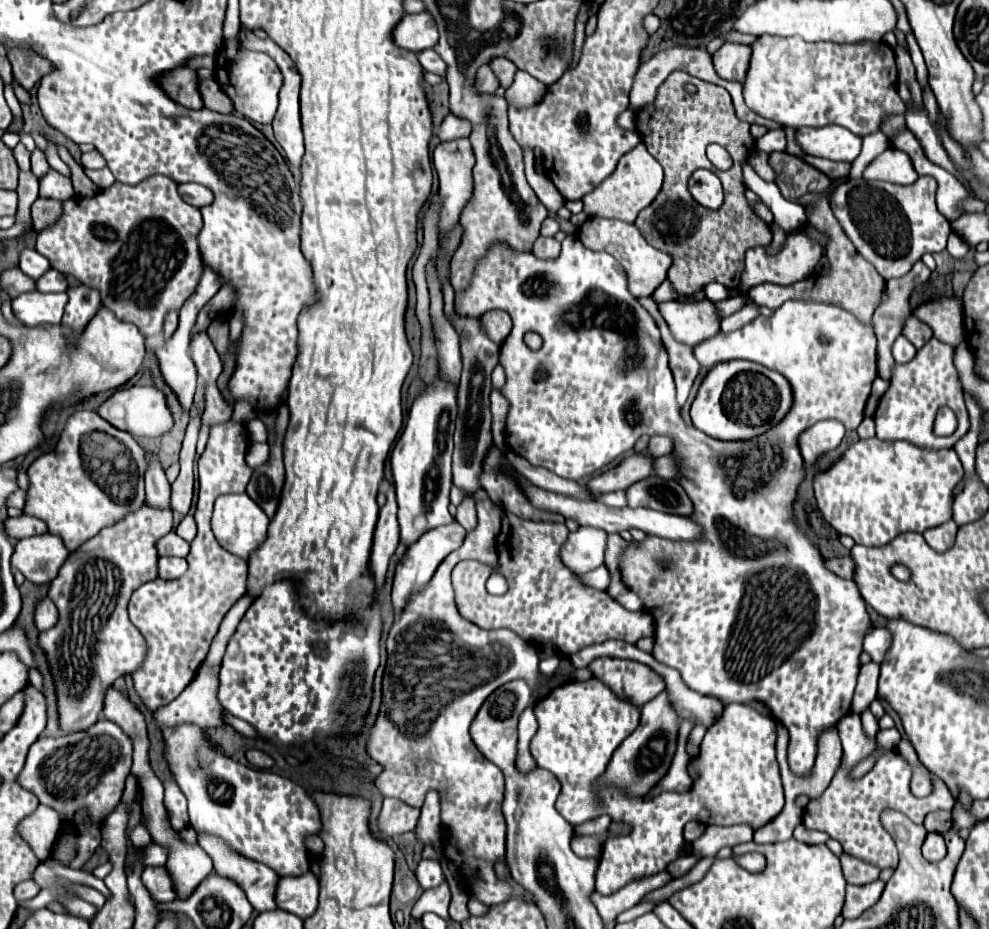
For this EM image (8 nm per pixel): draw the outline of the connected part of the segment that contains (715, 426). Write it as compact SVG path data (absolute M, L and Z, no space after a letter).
M752 361L718 363L706 375L690 415L696 429L720 441L746 441L776 427L792 409L792 387L786 377Z

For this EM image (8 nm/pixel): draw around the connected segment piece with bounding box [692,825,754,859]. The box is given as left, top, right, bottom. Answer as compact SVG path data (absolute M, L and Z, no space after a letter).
M732 825L732 827L708 827L706 833L692 843L692 853L700 859L714 857L722 847L734 847L738 843L752 841L752 829L748 825Z

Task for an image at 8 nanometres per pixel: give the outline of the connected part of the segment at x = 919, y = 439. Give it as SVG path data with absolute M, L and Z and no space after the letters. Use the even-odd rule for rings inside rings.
M932 337L916 351L916 357L906 365L896 365L894 377L890 379L890 389L882 395L876 409L876 437L884 441L906 439L920 449L950 449L970 428L969 415L964 405L962 381L954 367L956 347ZM940 407L950 407L958 417L958 429L950 437L934 435L934 419Z

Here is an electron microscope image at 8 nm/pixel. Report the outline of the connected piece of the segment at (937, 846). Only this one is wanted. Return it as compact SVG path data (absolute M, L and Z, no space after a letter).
M928 833L924 845L922 845L922 855L924 859L936 863L940 861L944 855L946 855L946 843L944 843L944 837L940 833Z

